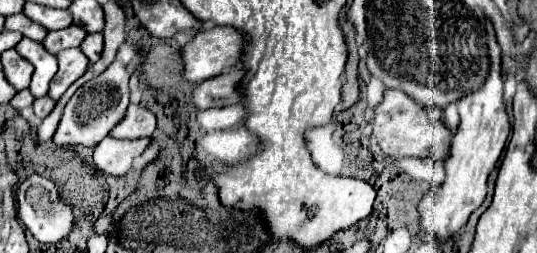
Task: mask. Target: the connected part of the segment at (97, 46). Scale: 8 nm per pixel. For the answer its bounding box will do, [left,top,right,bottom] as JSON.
[81,34,103,62]

